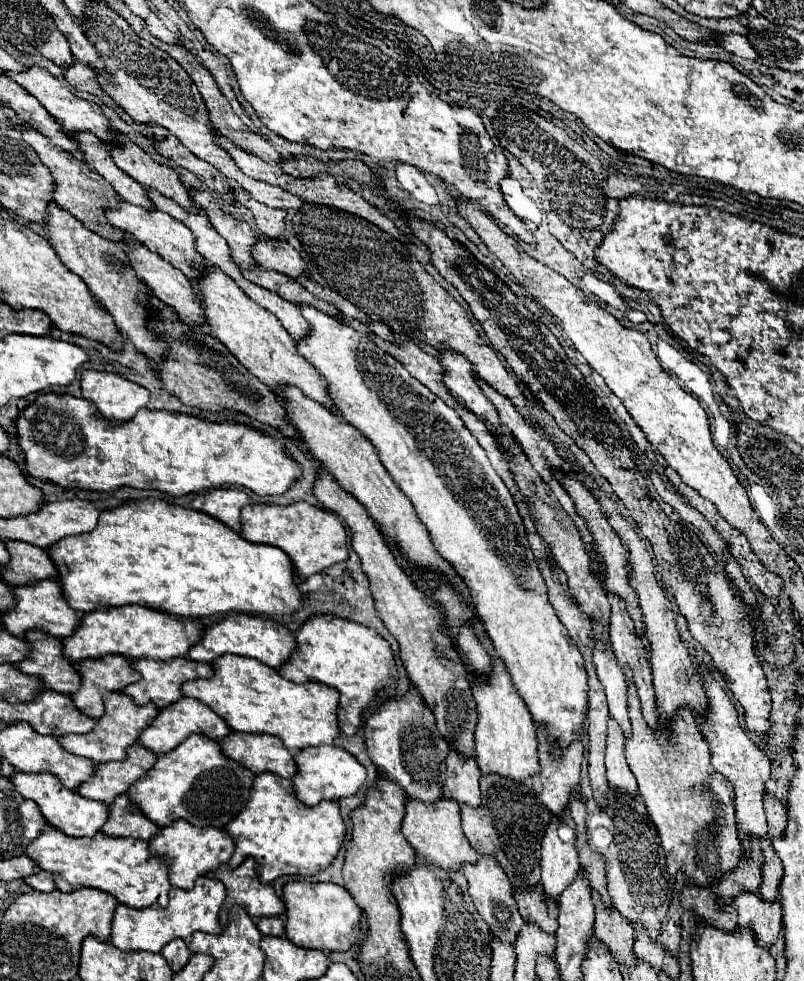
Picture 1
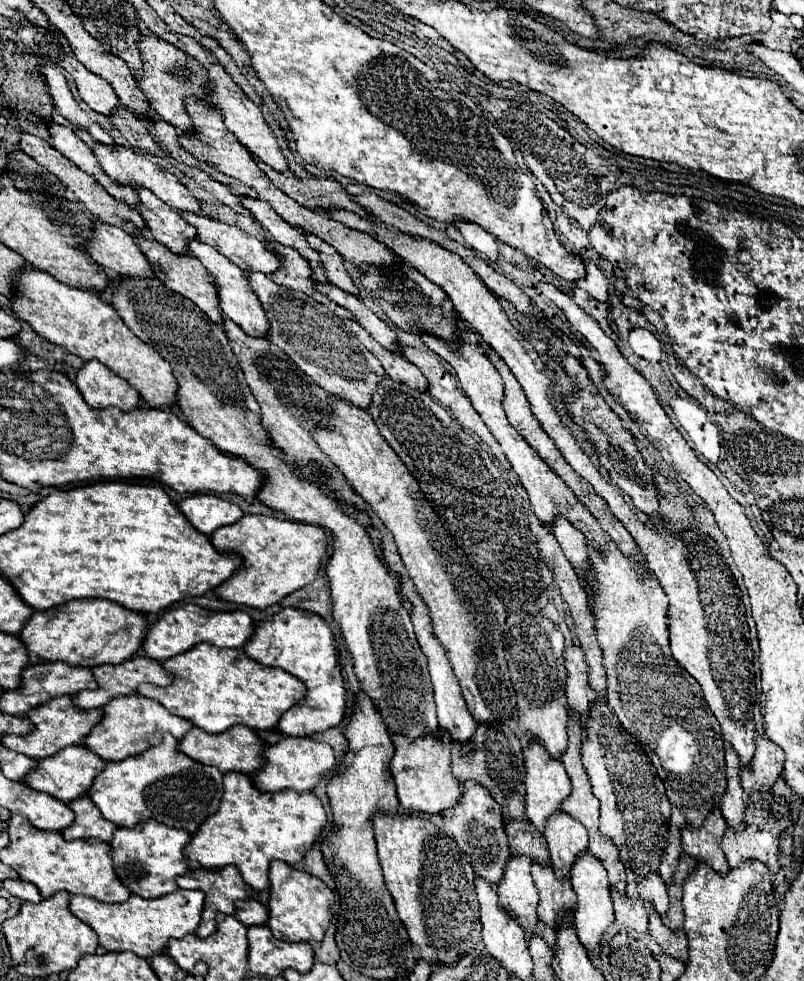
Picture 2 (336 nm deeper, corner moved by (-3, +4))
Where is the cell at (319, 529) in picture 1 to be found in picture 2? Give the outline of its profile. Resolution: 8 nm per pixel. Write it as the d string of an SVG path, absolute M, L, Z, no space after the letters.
M245 515L237 523L215 531L211 535L211 543L217 551L237 551L243 557L243 567L221 587L217 587L215 593L225 601L265 609L279 603L289 593L309 585L317 577L321 561L327 557L329 537L323 527L309 523Z

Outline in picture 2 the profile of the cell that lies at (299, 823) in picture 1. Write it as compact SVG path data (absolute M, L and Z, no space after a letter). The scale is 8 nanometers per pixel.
M225 773L223 799L219 811L211 815L187 845L189 867L221 869L235 865L241 877L255 891L269 887L271 861L279 859L289 865L299 863L317 841L323 841L327 813L315 793L295 793L291 789L267 793L255 787L255 781L243 773Z

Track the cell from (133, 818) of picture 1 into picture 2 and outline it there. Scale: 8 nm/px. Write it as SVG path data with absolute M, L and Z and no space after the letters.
M79 797L69 805L75 811L75 823L67 827L61 835L69 841L73 839L99 839L99 841L111 841L113 833L117 831L117 825L111 821L105 821L101 811L95 807L95 803L89 797Z

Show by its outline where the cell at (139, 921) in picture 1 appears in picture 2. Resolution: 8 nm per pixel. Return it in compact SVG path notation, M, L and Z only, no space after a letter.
M177 889L171 895L163 895L157 899L143 899L137 895L131 895L125 903L99 903L97 899L85 897L85 895L73 895L69 909L73 915L83 919L99 937L99 945L107 951L131 951L139 957L153 957L161 953L167 947L167 941L171 937L185 937L189 933L195 933L201 921L205 895L203 891L187 891Z

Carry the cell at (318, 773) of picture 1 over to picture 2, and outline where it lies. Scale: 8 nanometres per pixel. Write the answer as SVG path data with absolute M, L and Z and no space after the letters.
M283 737L279 743L265 749L265 767L253 775L255 785L261 791L293 789L297 793L311 791L321 779L325 779L335 767L335 751L327 743L319 743L311 737Z

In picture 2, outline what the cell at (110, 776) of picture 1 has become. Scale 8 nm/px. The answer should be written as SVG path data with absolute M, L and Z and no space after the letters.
M73 745L73 747L65 747L53 757L37 761L37 769L31 771L31 775L27 775L27 785L33 787L35 791L43 791L57 799L63 799L65 803L71 803L73 799L83 797L91 789L91 783L103 769L105 769L105 761L99 755L95 755L91 749L83 745L79 747Z

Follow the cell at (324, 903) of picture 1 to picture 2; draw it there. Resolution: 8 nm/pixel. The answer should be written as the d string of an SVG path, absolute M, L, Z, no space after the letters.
M273 861L269 871L271 895L269 895L269 923L267 927L281 941L323 941L327 927L331 925L331 905L335 901L333 891L319 879L305 871L297 871L283 861Z

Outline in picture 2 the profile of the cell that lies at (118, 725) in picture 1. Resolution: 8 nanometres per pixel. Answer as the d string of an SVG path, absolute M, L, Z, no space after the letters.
M61 695L57 699L51 699L51 703L29 711L27 717L35 723L35 729L31 733L27 733L27 735L5 735L1 741L5 747L9 747L17 753L23 753L31 759L45 759L45 757L59 753L63 747L79 745L79 741L83 741L93 731L93 727L101 723L103 711L101 709L81 709L73 703L73 697Z

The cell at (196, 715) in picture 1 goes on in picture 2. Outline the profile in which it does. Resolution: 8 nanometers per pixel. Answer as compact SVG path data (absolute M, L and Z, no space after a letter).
M135 693L135 695L117 697L111 703L107 703L107 707L103 707L103 721L89 733L83 745L87 745L99 757L115 763L115 761L123 761L125 757L139 755L145 749L161 743L163 733L171 733L175 739L181 739L191 727L193 727L191 721L171 715L159 701Z

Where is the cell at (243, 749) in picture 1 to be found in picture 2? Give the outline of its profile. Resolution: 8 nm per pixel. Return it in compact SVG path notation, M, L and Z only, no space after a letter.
M241 723L223 731L223 733L207 733L199 727L193 727L191 731L187 731L187 735L179 741L179 749L189 755L191 759L203 763L203 765L215 765L221 773L229 773L229 771L239 771L239 773L257 773L259 769L263 769L265 765L265 755L263 755L263 741L261 737L251 731L249 727L243 727Z

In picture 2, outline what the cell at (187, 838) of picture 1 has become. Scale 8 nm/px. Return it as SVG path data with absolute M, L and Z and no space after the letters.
M147 819L131 829L117 829L111 841L113 847L113 863L121 881L139 897L153 899L159 895L173 893L177 889L175 879L189 871L187 857L183 849L191 843L191 833L179 831L175 827L167 827L157 823L155 819Z

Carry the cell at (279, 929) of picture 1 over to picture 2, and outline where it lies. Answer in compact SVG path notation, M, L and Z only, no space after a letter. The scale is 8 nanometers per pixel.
M249 899L249 901L239 901L237 903L235 917L239 921L243 921L247 927L251 927L251 925L265 925L267 919L269 919L269 911L259 901Z

